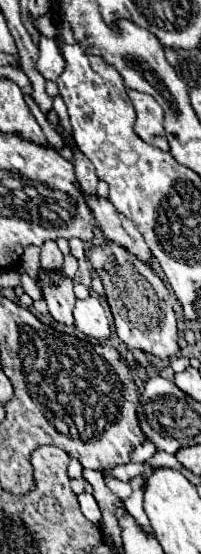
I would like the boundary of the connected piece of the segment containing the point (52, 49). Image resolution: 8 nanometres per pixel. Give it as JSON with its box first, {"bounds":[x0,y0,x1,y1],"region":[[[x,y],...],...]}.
{"bounds":[36,37,64,81],"region":[[[40,37],[40,59],[36,69],[44,75],[46,81],[56,81],[64,73],[64,57],[56,37]]]}

